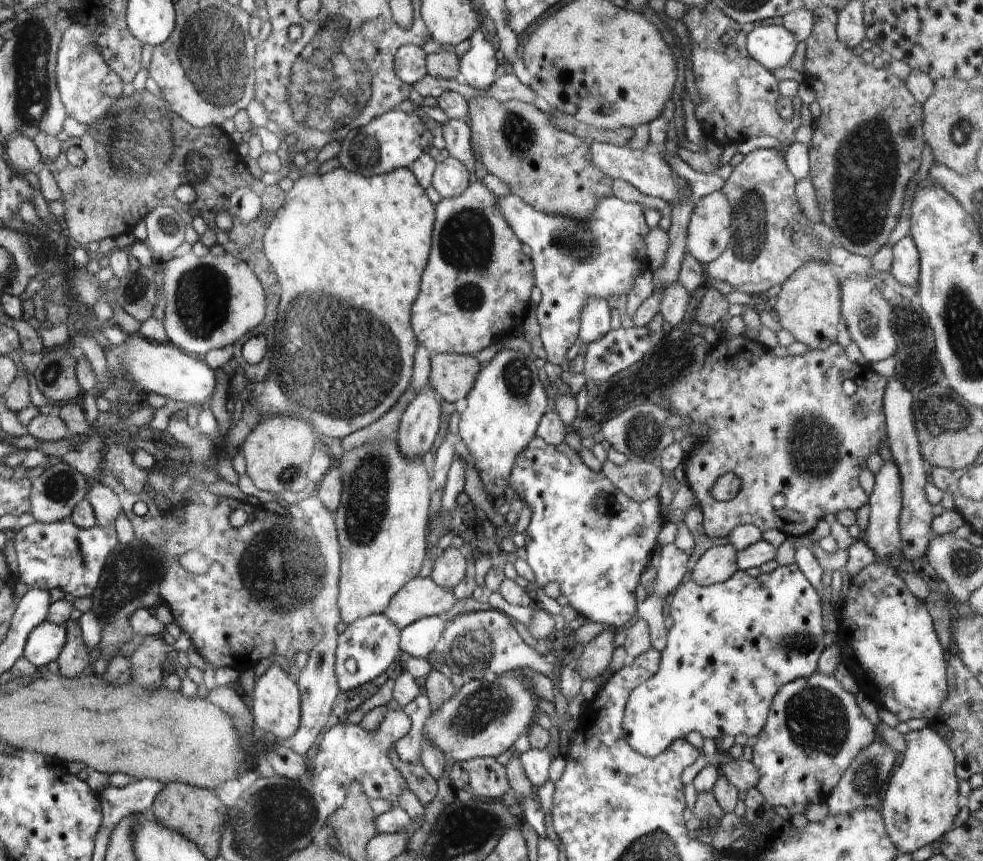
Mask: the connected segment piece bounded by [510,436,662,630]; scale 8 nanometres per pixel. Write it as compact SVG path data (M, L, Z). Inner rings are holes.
M542 438L533 439L520 456L518 456L517 463L514 464L513 474L510 476L510 489L512 492L518 492L518 496L523 502L526 502L528 508L532 511L532 520L530 520L530 525L526 528L524 536L526 536L526 553L528 565L534 572L534 584L538 588L544 588L549 582L555 582L560 587L560 594L562 594L567 600L570 606L578 612L578 614L584 616L587 621L594 623L604 624L604 626L612 627L613 629L620 630L620 626L624 626L636 612L636 596L634 596L634 590L638 586L638 580L640 580L640 574L644 572L644 566L650 558L650 554L654 552L656 548L656 538L658 538L658 532L662 528L662 514L660 514L660 496L652 496L648 498L645 502L637 502L626 497L618 488L606 478L602 471L593 472L584 464L582 458L579 454L576 454L574 450L570 449L570 446L563 441L561 444L556 446L550 446L546 444L546 441ZM600 494L606 494L606 502L608 503L610 510L609 512L600 512L596 508L596 500Z

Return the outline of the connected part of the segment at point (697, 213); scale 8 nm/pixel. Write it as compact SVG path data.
M721 191L696 199L686 230L686 254L702 266L721 256L732 237L730 214L732 208Z

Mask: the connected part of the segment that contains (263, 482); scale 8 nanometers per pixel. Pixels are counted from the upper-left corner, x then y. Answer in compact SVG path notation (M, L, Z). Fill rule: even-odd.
M284 417L263 418L257 427L248 431L240 448L246 459L246 474L255 488L272 494L298 494L308 484L308 460L313 456L316 438L310 424Z

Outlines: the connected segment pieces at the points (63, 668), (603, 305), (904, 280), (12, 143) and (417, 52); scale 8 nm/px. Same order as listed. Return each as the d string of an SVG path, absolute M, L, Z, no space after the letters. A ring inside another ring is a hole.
M70 618L65 624L66 645L58 656L59 675L67 679L79 678L90 664L91 650L84 646L79 622Z
M592 296L586 300L586 308L582 308L580 342L592 344L600 340L604 334L608 334L611 329L611 310L604 298Z
M909 235L894 244L891 265L894 281L898 281L901 285L917 287L919 285L919 259L914 240Z
M16 132L14 138L8 138L4 155L18 172L36 172L44 160L40 157L34 142Z
M408 44L396 53L394 68L396 76L405 84L419 82L426 72L426 54L421 47Z

